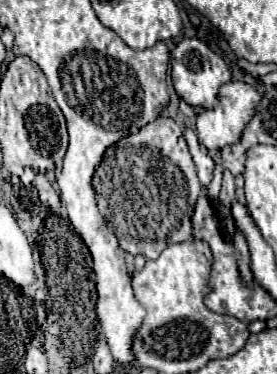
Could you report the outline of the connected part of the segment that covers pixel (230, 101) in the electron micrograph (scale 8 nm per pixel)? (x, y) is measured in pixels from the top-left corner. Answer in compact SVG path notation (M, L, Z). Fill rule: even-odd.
M233 80L233 82L223 84L219 88L219 94L217 94L217 108L207 108L207 110L201 110L197 114L195 132L197 132L199 144L203 148L207 148L211 154L215 154L217 150L221 150L227 144L237 144L239 138L241 138L241 132L243 132L245 124L251 120L259 100L261 100L259 92L245 82L235 82Z

